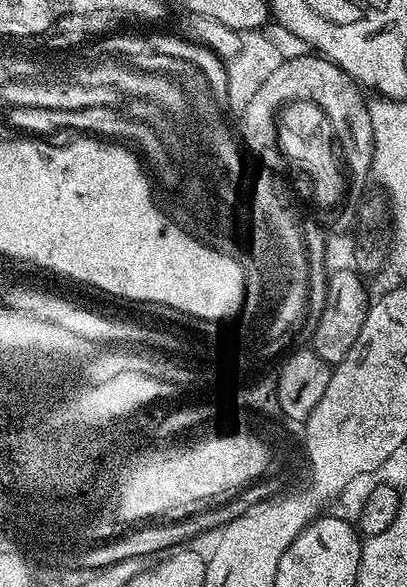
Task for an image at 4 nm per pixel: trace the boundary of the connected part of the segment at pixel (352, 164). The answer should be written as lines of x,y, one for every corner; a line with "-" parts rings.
309,51
297,59
283,60
277,71
273,71
257,87
257,91
253,92
249,103
238,110
237,117
243,120
243,125
277,125
280,110
295,101
312,101
324,113
330,132
332,129
339,140
338,152
343,152
342,164
349,178
350,196
355,196
355,199
362,198
369,189
367,180
370,177
372,180
373,177
375,140
373,123
369,119
368,98
359,82
354,81
344,69
337,67
337,63
333,63
328,57

